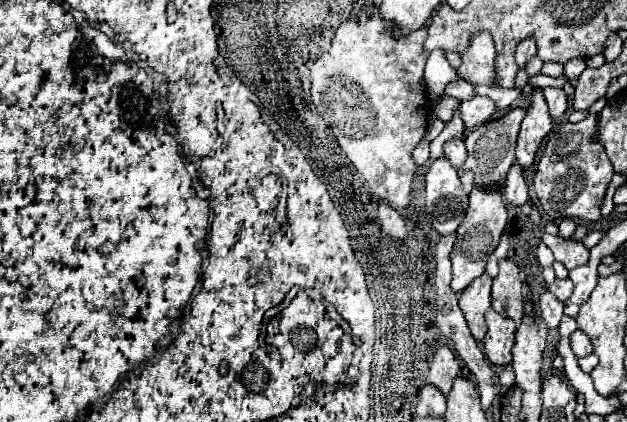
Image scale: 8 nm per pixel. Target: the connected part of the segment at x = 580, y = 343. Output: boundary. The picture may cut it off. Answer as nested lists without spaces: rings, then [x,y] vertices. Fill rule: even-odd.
[[[582,330],[572,332],[572,336],[570,336],[570,346],[572,346],[572,352],[576,354],[576,358],[588,356],[588,354],[592,352],[592,344],[590,344],[588,336],[586,336]]]

